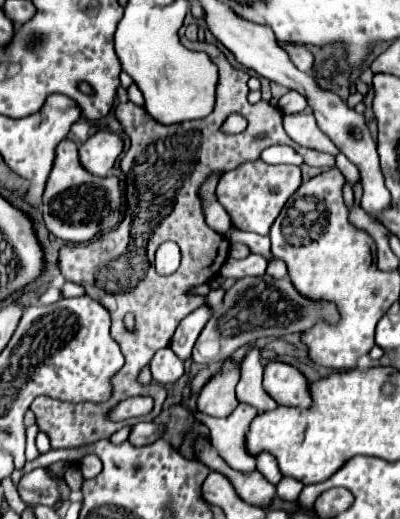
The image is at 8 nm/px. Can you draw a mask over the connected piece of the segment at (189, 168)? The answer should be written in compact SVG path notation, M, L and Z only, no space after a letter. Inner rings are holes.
M181 38L181 42L189 50L203 50L217 64L219 68L217 102L215 102L213 112L207 118L171 124L171 126L163 126L155 122L153 118L147 118L139 124L139 118L149 116L149 114L145 112L145 108L135 106L133 102L123 102L115 108L115 116L125 126L125 132L131 140L129 152L125 152L125 156L121 158L121 170L127 176L125 178L125 198L127 198L125 218L115 230L95 236L95 240L87 244L63 246L59 252L59 268L65 280L83 284L87 288L87 294L109 310L111 336L119 344L125 363L117 372L117 376L113 376L111 380L113 394L107 402L63 404L61 400L39 396L31 404L39 430L51 438L51 450L83 448L103 438L109 438L113 432L117 432L125 424L133 424L135 420L109 422L105 418L105 412L119 400L129 398L133 394L133 388L135 388L135 396L143 394L143 396L153 396L155 400L153 412L139 420L153 422L159 416L161 406L167 398L165 388L159 384L141 386L137 382L137 374L145 364L149 364L151 356L157 350L167 348L171 344L171 336L177 330L179 322L205 302L201 296L187 296L185 290L199 286L211 280L213 276L217 276L219 268L229 256L229 240L213 232L203 220L201 200L197 196L197 190L203 184L203 180L211 172L227 172L231 168L237 168L243 162L253 162L261 156L265 148L275 146L275 144L293 146L305 158L309 166L327 166L327 168L335 166L335 156L323 154L311 148L303 148L285 134L283 112L277 106L271 106L269 102L257 102L257 104L247 102L249 74L233 68L229 60L225 58L225 54L215 44L199 42L199 40L191 42L187 38ZM231 112L243 114L249 122L245 132L237 136L227 136L219 130L223 120ZM261 132L267 134L265 140L257 140L257 134ZM165 240L177 242L183 256L179 270L171 276L159 276L155 270L155 250ZM125 314L135 316L135 326L131 330L123 322Z

